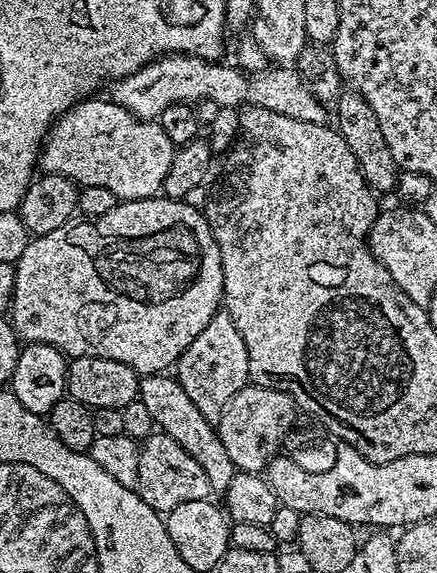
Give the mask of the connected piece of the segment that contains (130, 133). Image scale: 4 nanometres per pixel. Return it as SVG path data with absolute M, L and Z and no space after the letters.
M94 96L62 114L41 148L39 166L46 174L62 174L78 187L111 188L118 200L152 198L162 193L175 153L160 121L136 118L108 97Z

